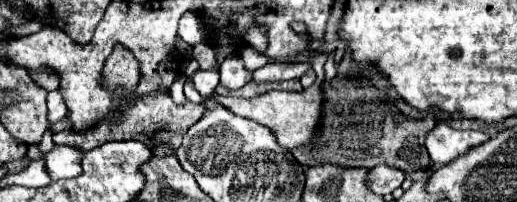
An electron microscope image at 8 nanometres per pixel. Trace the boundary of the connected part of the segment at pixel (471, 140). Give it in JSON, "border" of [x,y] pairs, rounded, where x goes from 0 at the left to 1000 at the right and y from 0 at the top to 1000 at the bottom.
{"border":[[[847,609],[824,678],[824,738],[839,807],[863,817],[882,797],[890,767],[905,757],[905,738],[932,718],[944,698],[940,658],[928,649],[886,649],[874,639],[867,609]]]}

